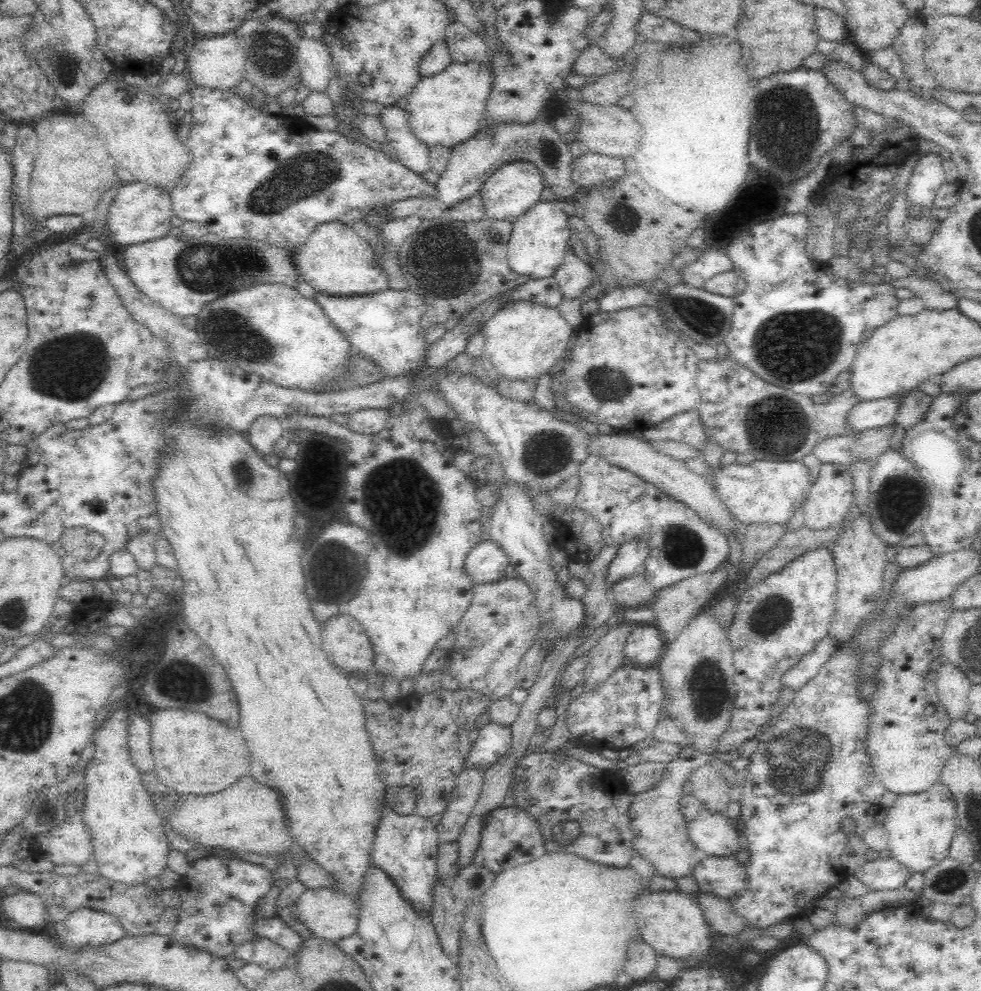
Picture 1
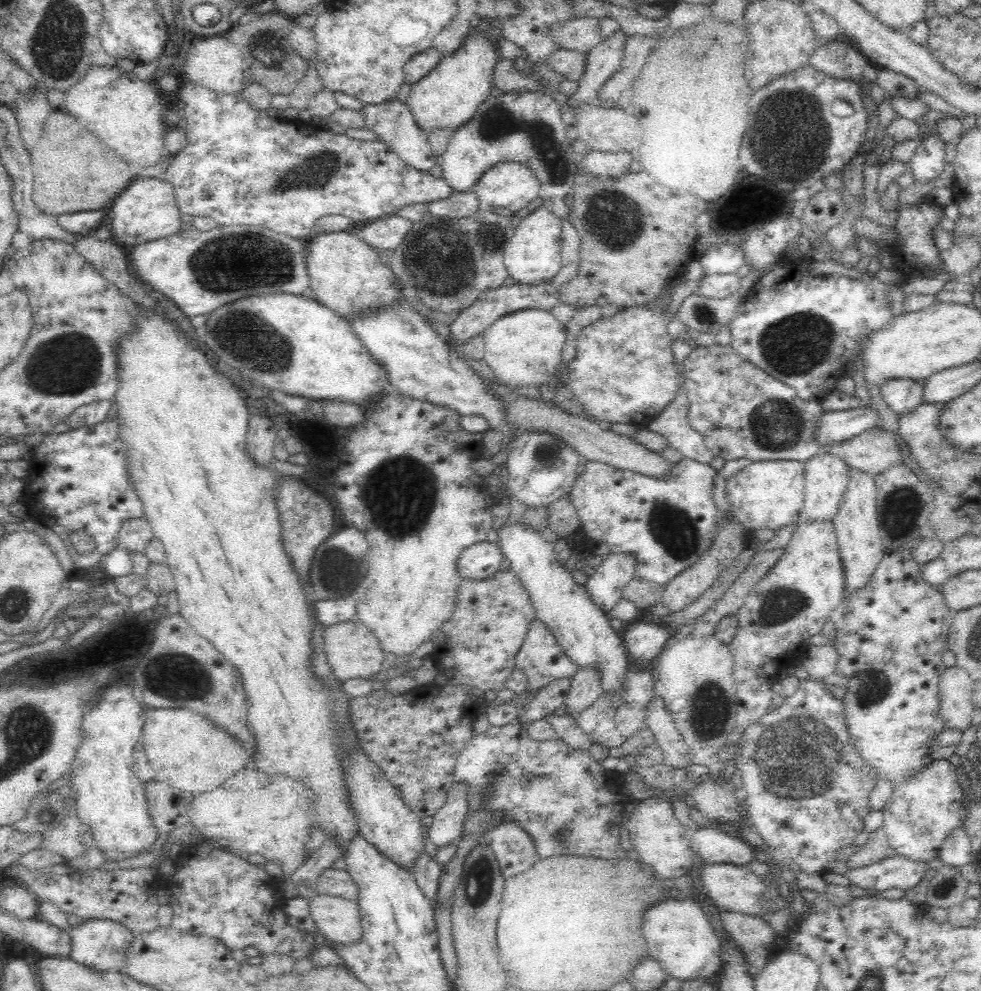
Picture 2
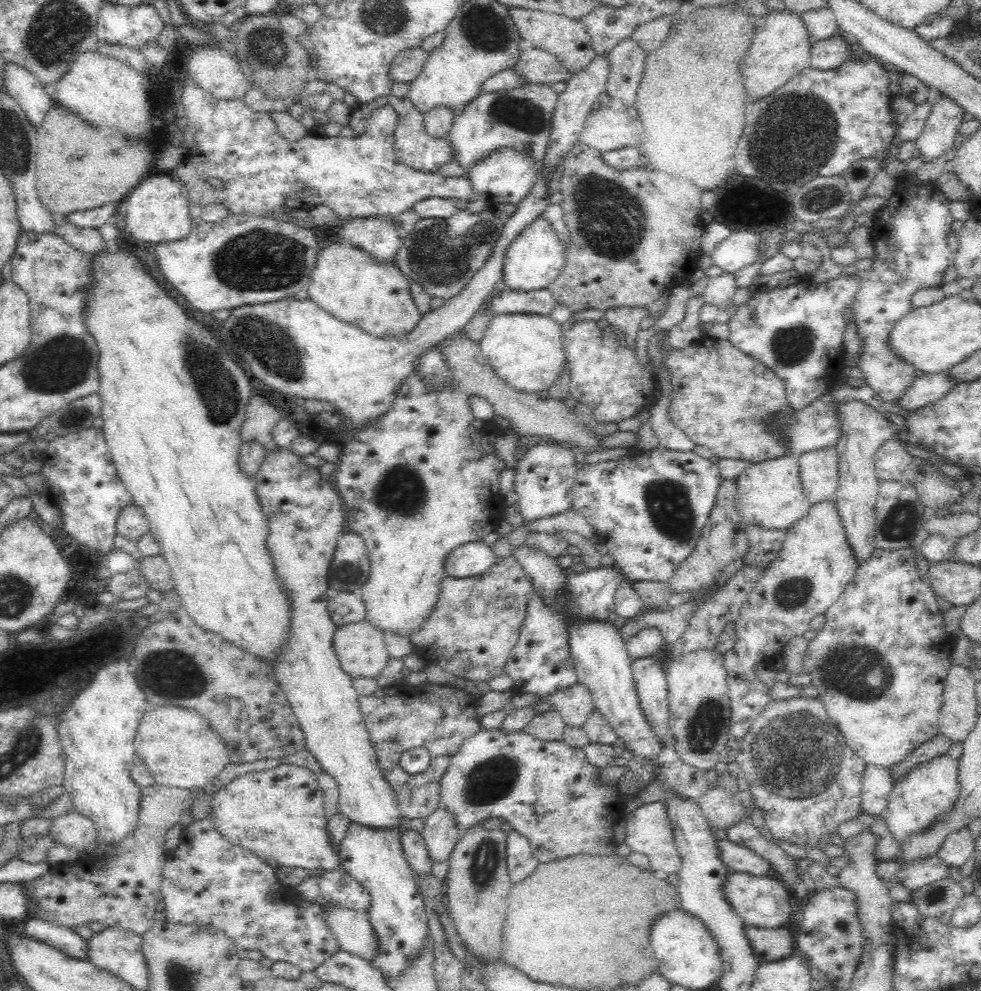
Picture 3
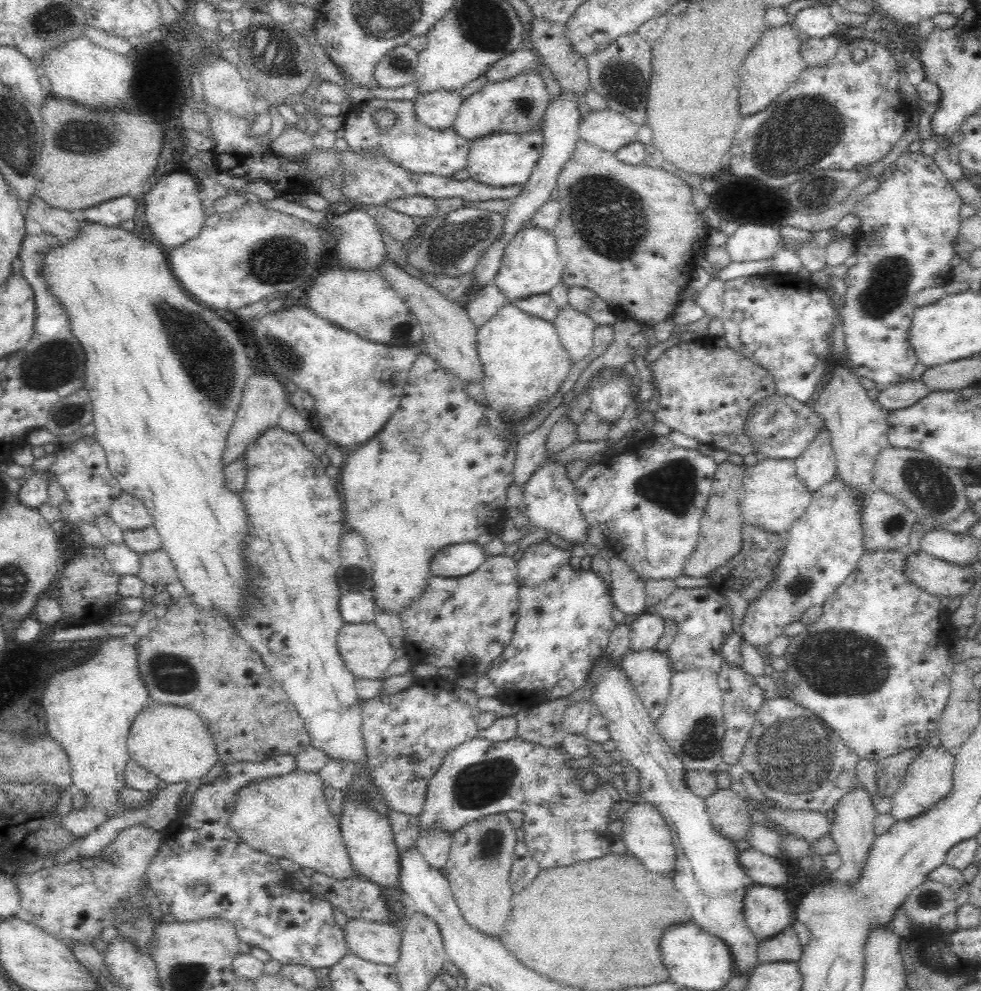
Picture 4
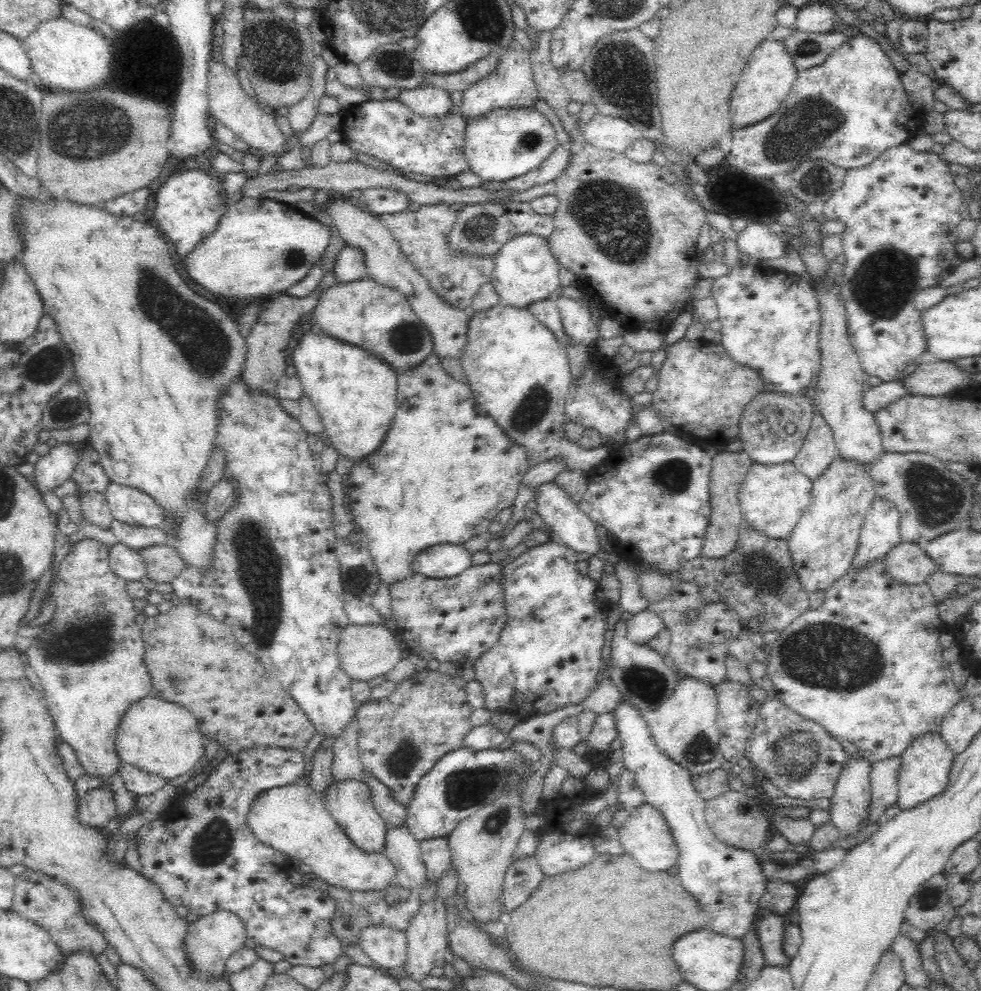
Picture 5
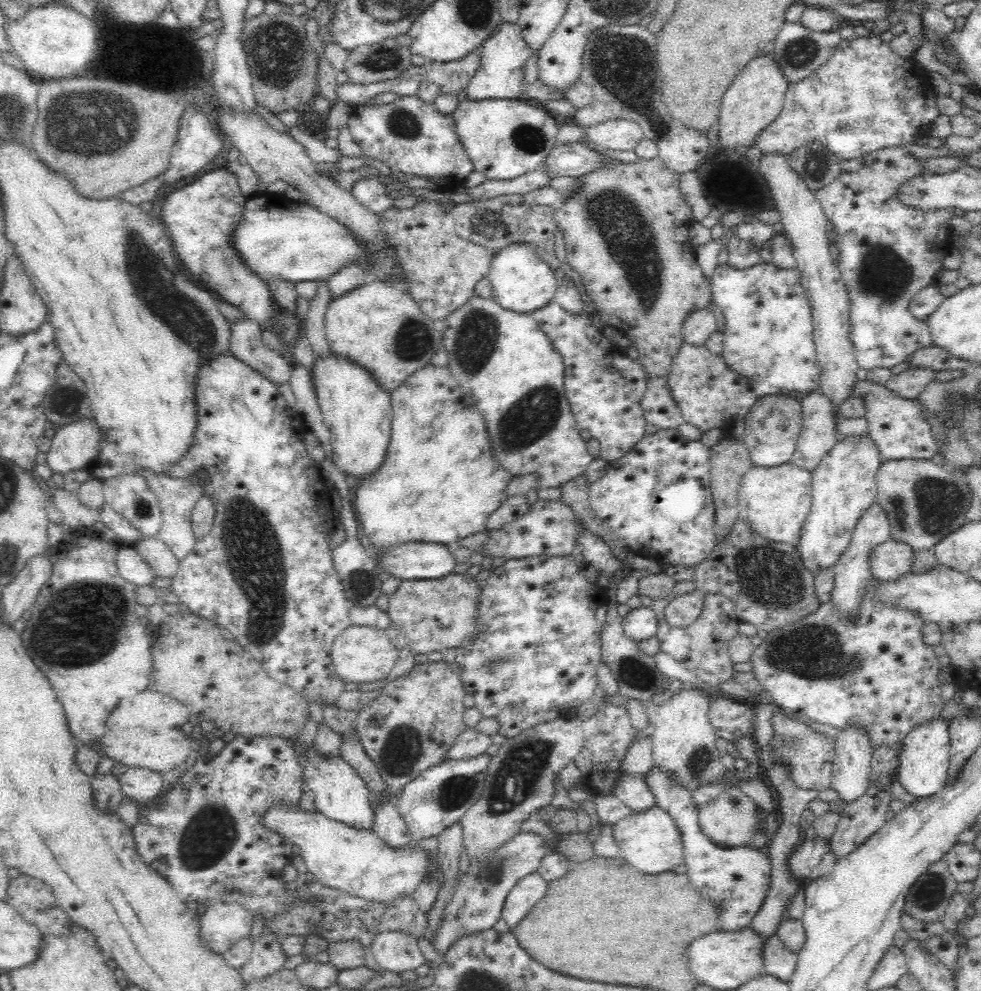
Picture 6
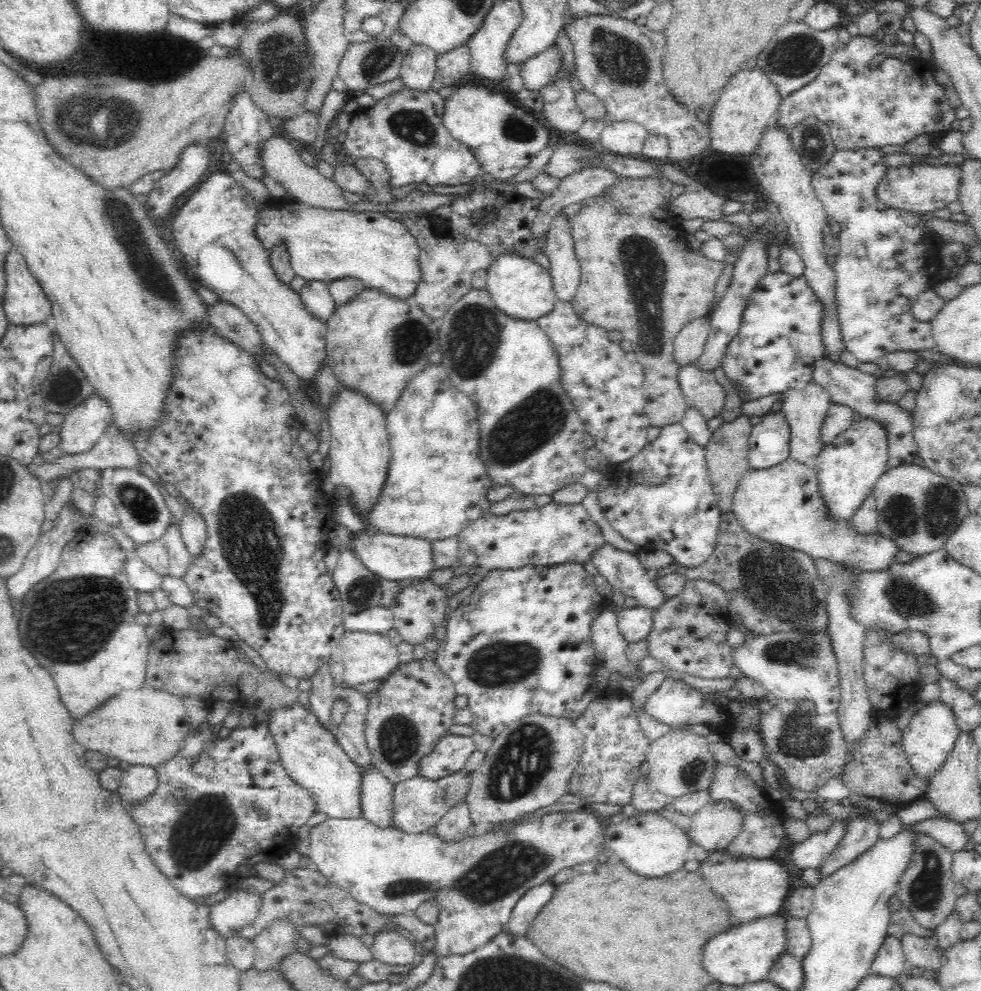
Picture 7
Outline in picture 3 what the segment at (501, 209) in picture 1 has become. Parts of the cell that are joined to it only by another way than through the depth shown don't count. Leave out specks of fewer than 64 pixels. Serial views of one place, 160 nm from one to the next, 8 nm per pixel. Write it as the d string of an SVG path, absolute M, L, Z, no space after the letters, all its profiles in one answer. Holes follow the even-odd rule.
M508 148L490 153L485 159L479 160L470 167L467 179L478 196L486 198L492 205L517 205L524 197L529 195L531 188L537 181L537 170L530 155L520 153Z

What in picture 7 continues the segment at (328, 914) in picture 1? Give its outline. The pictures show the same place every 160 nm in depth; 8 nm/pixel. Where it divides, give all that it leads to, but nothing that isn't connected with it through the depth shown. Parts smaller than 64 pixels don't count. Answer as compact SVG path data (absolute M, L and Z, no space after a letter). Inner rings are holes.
M396 931L381 932L374 937L373 959L392 966L412 966L417 953L410 940Z

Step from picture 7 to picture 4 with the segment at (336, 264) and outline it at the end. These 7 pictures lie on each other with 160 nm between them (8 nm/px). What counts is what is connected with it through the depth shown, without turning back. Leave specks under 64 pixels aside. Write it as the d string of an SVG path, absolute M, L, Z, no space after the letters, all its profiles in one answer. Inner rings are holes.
M258 202L244 203L232 212L214 213L206 217L202 230L194 238L169 250L168 260L174 277L184 290L194 296L196 302L210 309L235 311L270 296L276 297L280 292L307 286L322 269L326 257L324 238L320 235L319 227L307 220L276 211L274 207L268 209Z

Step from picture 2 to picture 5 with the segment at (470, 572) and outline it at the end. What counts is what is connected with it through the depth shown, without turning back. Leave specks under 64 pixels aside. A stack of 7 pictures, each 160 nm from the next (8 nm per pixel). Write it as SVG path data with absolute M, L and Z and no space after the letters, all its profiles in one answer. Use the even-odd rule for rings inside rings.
M437 544L418 553L411 567L416 574L445 579L470 568L472 555L462 544Z

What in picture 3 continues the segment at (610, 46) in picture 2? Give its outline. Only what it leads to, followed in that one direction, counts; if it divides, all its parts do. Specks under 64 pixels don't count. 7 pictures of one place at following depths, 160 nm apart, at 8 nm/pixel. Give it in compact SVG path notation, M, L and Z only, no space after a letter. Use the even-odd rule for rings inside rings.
M608 54L597 56L582 70L572 74L566 81L566 90L557 96L556 108L552 120L551 139L545 156L547 172L563 160L574 145L578 143L578 136L584 129L586 118L593 112L592 104L603 97L606 83L611 71Z

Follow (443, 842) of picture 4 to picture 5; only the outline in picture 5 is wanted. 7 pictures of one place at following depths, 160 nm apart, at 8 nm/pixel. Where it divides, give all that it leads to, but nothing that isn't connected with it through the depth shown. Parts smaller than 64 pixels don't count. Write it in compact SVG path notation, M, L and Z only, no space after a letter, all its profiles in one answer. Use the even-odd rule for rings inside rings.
M447 837L430 838L419 841L426 863L426 878L429 882L438 880L451 866L451 852Z

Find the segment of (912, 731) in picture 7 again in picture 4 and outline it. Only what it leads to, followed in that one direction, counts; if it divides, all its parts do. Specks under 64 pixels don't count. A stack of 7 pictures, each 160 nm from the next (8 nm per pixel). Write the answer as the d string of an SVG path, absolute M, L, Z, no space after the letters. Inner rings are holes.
M924 745L920 754L908 765L898 790L891 796L892 808L889 813L894 818L894 822L920 816L942 800L952 790L954 765L954 751L949 752L942 746Z

